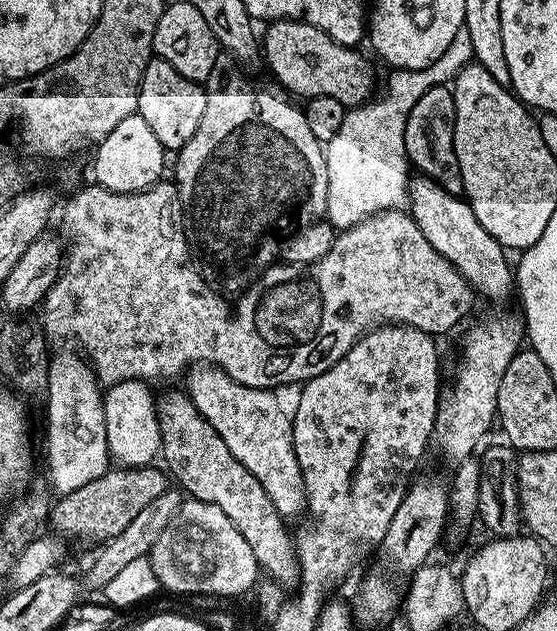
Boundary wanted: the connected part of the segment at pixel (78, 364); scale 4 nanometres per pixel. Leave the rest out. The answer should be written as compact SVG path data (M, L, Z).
M59 354L50 359L47 367L47 468L51 472L51 486L56 495L69 494L77 488L105 476L112 465L111 453L107 450L107 433L105 432L104 391L95 377L95 371L86 357L75 354Z

